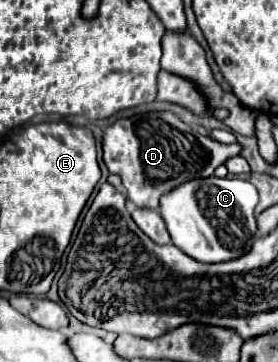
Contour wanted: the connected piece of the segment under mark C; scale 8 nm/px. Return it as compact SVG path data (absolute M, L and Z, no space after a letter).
M217 178L189 180L189 184L179 184L173 192L161 196L159 214L171 234L171 242L181 248L187 256L197 262L225 262L247 252L257 236L255 226L255 206L257 188L241 178Z

